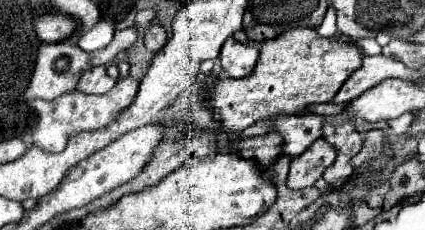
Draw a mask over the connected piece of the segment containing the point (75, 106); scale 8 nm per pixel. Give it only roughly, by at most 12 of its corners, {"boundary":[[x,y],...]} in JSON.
{"boundary":[[138,78],[108,94],[32,100],[30,142],[60,152],[74,132],[104,128],[132,104]]}

